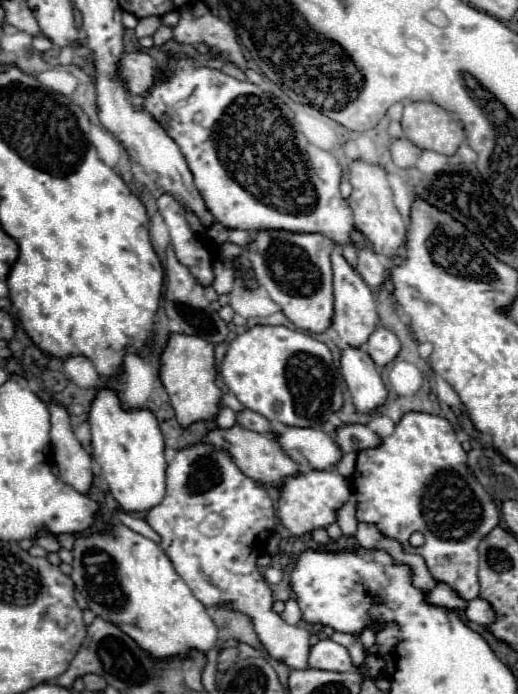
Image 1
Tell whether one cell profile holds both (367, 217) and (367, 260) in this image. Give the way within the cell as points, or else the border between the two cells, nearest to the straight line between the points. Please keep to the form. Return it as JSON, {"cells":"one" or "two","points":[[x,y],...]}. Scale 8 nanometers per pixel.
{"cells":"two","points":[[366,244],[371,247],[371,250],[374,251],[375,254],[386,256],[388,257],[388,259],[391,260],[394,260],[395,258],[402,256]]}

